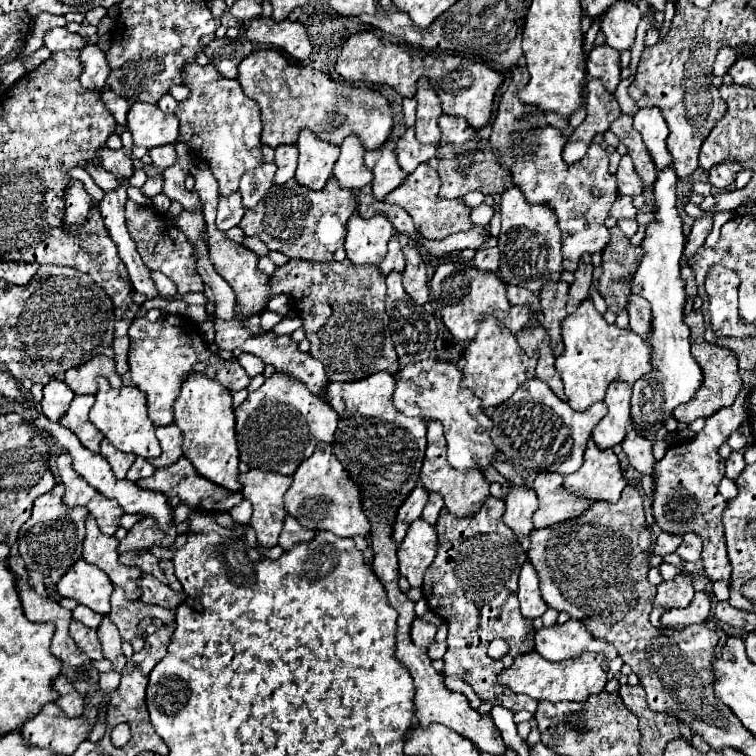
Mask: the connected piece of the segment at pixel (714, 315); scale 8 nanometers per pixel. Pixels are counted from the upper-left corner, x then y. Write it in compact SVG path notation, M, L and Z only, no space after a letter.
M713 265L705 277L705 291L709 297L711 307L711 329L715 335L725 337L731 335L747 337L755 335L753 325L745 325L737 315L737 289L739 289L739 277L731 269L725 269L723 265Z

